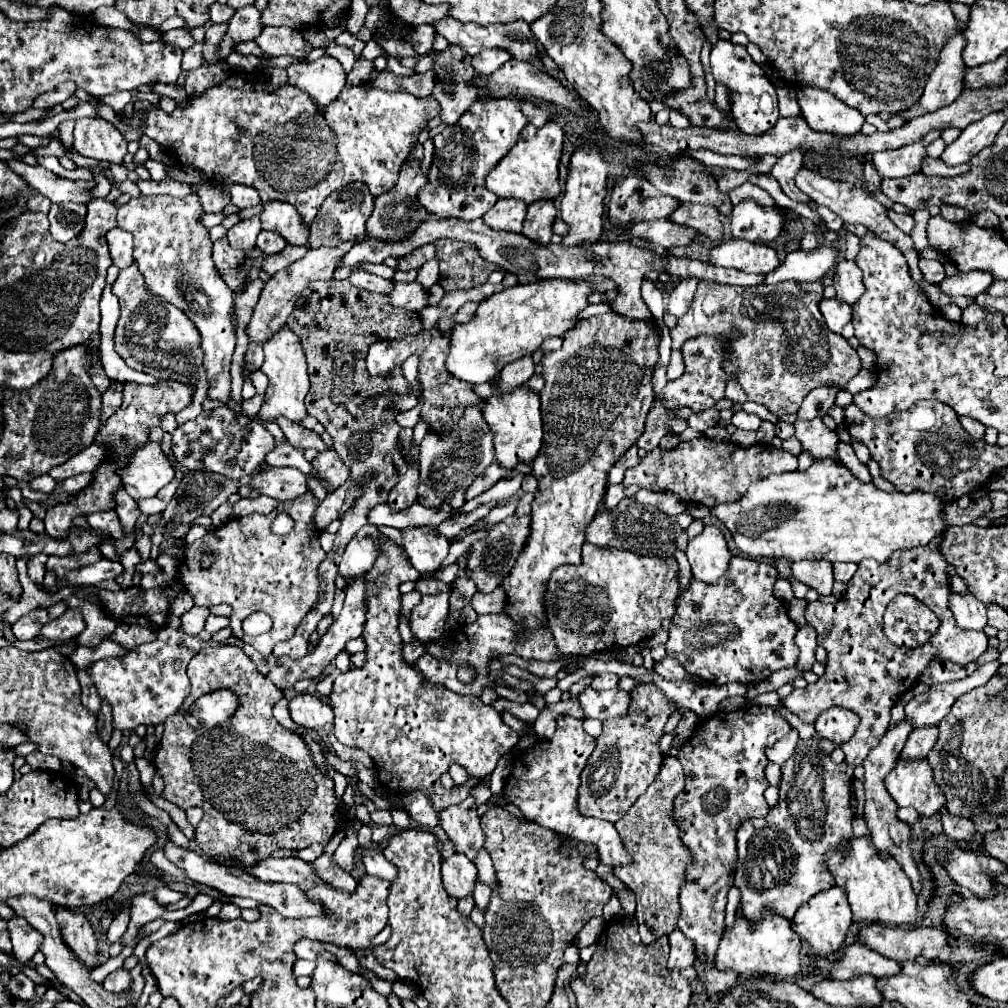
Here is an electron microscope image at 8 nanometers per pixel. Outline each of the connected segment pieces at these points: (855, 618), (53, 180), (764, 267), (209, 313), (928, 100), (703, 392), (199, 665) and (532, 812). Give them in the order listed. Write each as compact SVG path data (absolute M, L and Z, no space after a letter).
M940 534L940 538L936 538L936 542L930 542L928 546L920 546L916 550L898 550L896 554L892 554L892 558L888 558L888 562L864 560L860 564L860 568L856 570L856 574L852 576L852 580L848 582L848 592L844 594L842 602L823 604L819 601L813 601L808 604L806 620L808 620L808 624L812 624L816 628L816 632L820 636L818 644L828 654L826 672L824 672L824 676L820 676L816 680L816 684L806 686L802 690L794 690L784 700L784 706L792 714L796 714L800 720L810 722L810 724L816 720L818 712L822 712L830 706L844 706L844 708L854 710L860 716L858 730L856 730L856 734L852 736L850 742L840 746L842 752L846 754L846 762L850 766L860 766L862 760L868 756L868 752L880 744L880 738L886 734L886 728L888 728L888 722L890 722L892 704L898 702L904 696L902 692L908 692L912 686L916 686L918 674L928 666L928 662L920 662L920 658L914 658L914 652L892 644L886 638L886 634L882 632L884 610L896 594L900 594L900 592L902 594L914 594L916 598L920 598L920 602L928 604L928 608L940 618L940 630L938 630L938 658L940 660L952 660L956 664L966 666L966 664L974 662L980 654L984 654L986 648L988 648L988 636L984 632L962 630L960 626L956 626L956 620L952 618L952 612L948 608L948 598L950 598L950 582L948 582L948 574L946 574L948 562L944 562L944 554L940 554L940 540L942 538L944 538L944 534Z
M10 160L10 170L14 170L18 176L28 182L34 190L50 198L52 202L82 202L86 204L90 200L88 190L94 188L94 182L74 182L68 178L60 178L54 172L42 168L42 166L28 166L22 160Z
M728 240L710 250L710 262L722 268L736 268L752 274L772 272L780 260L772 246L752 244L744 240Z
M198 194L184 198L172 196L138 196L118 206L118 226L134 236L134 260L146 278L146 286L180 308L200 330L204 368L208 376L208 398L228 404L230 398L230 364L236 346L236 334L232 330L232 306L234 294L224 286L210 258L212 240L208 230L198 222L202 214Z
M958 32L950 38L940 54L940 62L930 74L924 94L920 98L920 106L926 112L934 112L938 108L950 106L962 94L962 78L964 78L964 62L962 62L962 48L964 36Z
M698 336L698 338L692 338L690 342L686 342L682 346L686 372L678 380L666 384L666 388L662 392L664 406L666 408L688 406L688 408L692 408L692 412L702 412L702 410L712 408L718 400L722 400L724 398L724 386L732 378L722 368L724 350L726 350L726 346L720 340L716 340L714 336Z
M218 644L218 646L208 646L208 648L200 650L200 652L190 660L188 676L190 676L190 682L192 682L192 694L190 694L190 698L200 698L202 694L208 694L208 692L212 692L214 688L234 688L234 690L238 690L238 696L240 696L240 708L238 708L238 712L236 712L228 722L224 722L224 724L220 724L220 726L214 726L212 730L192 728L192 726L186 724L182 712L176 712L176 714L174 714L172 718L168 718L168 722L164 724L164 726L166 726L164 738L162 738L162 742L156 746L154 756L152 756L152 764L156 766L156 770L160 772L160 776L164 778L164 784L166 784L162 796L164 796L166 800L174 802L174 804L180 806L180 808L194 808L194 806L198 806L198 808L204 810L204 818L202 818L200 824L196 826L196 838L194 838L194 842L198 844L198 848L200 848L206 856L218 858L220 854L228 854L228 858L232 858L234 862L240 862L240 866L256 866L258 860L264 860L266 856L270 856L274 850L280 850L280 848L302 850L302 848L306 848L306 846L310 846L310 844L314 844L314 842L326 846L328 840L338 832L338 828L340 828L338 824L340 824L340 822L344 822L346 826L352 822L346 814L342 814L342 818L336 818L336 816L334 816L334 814L340 810L340 802L338 802L336 792L334 792L334 780L332 780L330 776L322 774L322 770L316 766L316 762L312 760L312 752L310 752L308 744L304 742L304 738L298 736L294 730L284 728L284 726L274 718L272 708L274 708L274 704L276 704L278 700L282 700L284 694L282 694L280 688L272 686L272 680L264 678L264 674L260 674L260 672L256 670L256 664L244 654L244 650L240 650L240 646Z
M568 714L560 716L556 734L550 740L534 744L530 750L524 750L516 756L514 768L504 784L504 796L508 802L514 802L530 822L536 822L548 830L554 830L562 836L592 842L598 848L600 864L604 866L628 866L632 856L628 854L616 826L606 820L586 818L576 810L580 772L586 766L596 740L586 734L582 718L572 718Z

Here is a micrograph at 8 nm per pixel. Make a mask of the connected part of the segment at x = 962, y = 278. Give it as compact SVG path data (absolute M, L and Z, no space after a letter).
M982 270L976 272L968 272L968 274L956 274L956 276L946 276L944 282L938 284L940 292L948 294L948 296L978 296L982 292L986 292L986 288L992 284L992 274L986 274Z

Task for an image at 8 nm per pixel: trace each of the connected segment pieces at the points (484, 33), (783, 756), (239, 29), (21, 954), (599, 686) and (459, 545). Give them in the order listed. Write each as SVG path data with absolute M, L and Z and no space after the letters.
M444 18L440 22L434 24L434 28L438 30L438 34L442 34L450 44L456 44L460 48L464 48L470 56L476 56L482 50L492 50L492 48L502 48L506 50L514 60L524 60L524 62L536 62L540 60L538 54L538 46L534 42L534 34L530 30L528 22L512 22L512 24L488 24L488 26L480 26L480 24L462 24L460 20L454 18Z
M792 730L790 734L788 734L788 738L784 738L784 740L780 740L774 748L770 748L768 750L768 760L770 762L776 762L776 764L784 764L784 760L788 760L790 758L790 754L794 752L794 748L796 748L796 742L798 742L798 732L796 730Z
M254 6L238 8L236 14L228 20L228 32L224 40L228 44L240 42L240 40L254 40L262 30L260 24L260 12Z
M12 918L8 922L8 930L10 930L10 940L14 946L14 954L16 958L24 964L26 960L30 960L36 950L42 946L42 936L32 924L28 924L24 918Z
M600 674L598 678L594 678L594 682L590 684L594 690L610 690L618 684L618 676L616 674Z
M480 530L480 532L468 534L466 538L462 538L462 540L454 542L454 544L450 546L450 554L448 554L446 560L444 560L444 562L442 563L442 567L456 562L456 560L458 560L458 558L460 558L460 556L462 556L462 554L464 554L464 552L466 552L466 550L468 550L468 548L470 548L470 546L474 544L474 542L482 540L484 536L488 536L488 530Z

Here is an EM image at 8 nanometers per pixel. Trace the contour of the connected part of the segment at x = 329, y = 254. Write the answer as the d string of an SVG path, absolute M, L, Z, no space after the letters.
M344 242L344 244L338 244L336 248L318 248L318 250L308 250L304 258L296 260L294 264L290 264L286 270L280 270L276 272L266 284L264 284L264 290L260 294L260 300L254 308L254 314L252 314L252 320L250 324L246 326L246 336L248 336L248 342L250 344L260 344L276 334L276 330L280 330L280 326L286 324L288 316L292 314L294 310L294 302L296 298L302 294L302 290L310 284L310 282L316 282L316 280L332 280L334 278L334 270L338 266L338 260L352 248L354 242Z

